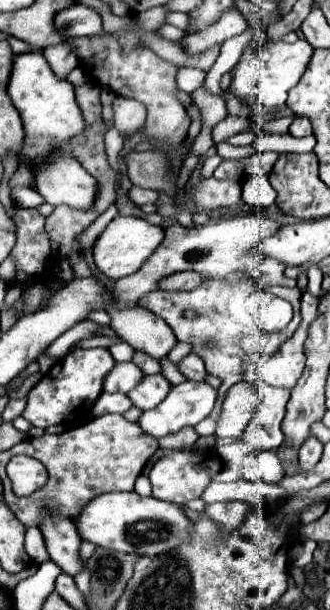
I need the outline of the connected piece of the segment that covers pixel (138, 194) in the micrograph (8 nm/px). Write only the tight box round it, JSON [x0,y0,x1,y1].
[129,187,159,205]

